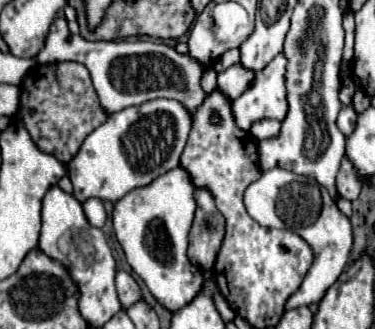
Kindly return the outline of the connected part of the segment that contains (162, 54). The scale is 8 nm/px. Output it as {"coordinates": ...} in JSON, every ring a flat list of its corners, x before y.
{"coordinates":[[55,20,51,32,47,34,45,48,37,54,39,64,55,64,55,62,81,62,87,66,93,86,99,94,103,108,113,114,129,106,139,106,147,100,155,98,175,98,183,102,189,112,203,102,205,92,199,86,203,66,189,58,187,54,177,54,175,48,157,42,129,42,129,40,115,40,115,42,87,42,81,36,73,36,67,28,67,20]]}

